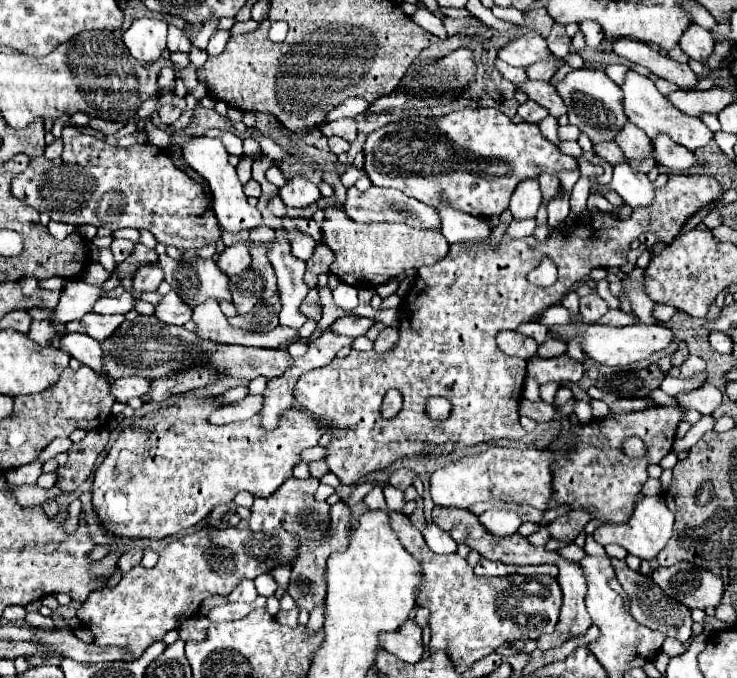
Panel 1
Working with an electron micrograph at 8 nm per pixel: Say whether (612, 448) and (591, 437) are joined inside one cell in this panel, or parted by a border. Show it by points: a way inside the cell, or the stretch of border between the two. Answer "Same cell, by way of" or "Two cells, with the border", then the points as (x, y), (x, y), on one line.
Same cell, by way of (602, 444)

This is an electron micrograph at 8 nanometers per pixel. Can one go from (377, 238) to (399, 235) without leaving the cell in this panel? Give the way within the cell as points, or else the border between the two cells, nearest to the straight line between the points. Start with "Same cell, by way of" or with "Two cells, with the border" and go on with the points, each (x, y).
Same cell, by way of (388, 242)

